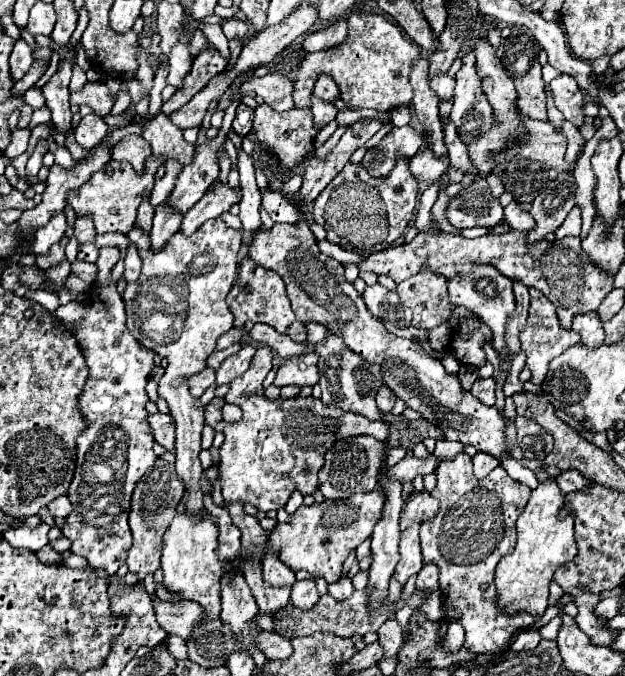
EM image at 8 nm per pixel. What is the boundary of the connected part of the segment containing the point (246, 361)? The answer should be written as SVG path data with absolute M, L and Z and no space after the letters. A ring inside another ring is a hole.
M244 345L238 355L232 355L228 359L224 359L220 369L216 371L216 385L224 385L224 383L230 383L236 377L240 377L246 371L246 367L250 365L250 359L252 359L254 351L256 351L256 347Z

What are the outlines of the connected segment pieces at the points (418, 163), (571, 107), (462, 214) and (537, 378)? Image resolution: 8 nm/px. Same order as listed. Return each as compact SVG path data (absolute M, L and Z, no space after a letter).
M424 149L424 151L418 151L408 165L416 181L420 181L422 185L432 185L448 169L448 159L436 159L430 149Z
M566 73L558 75L550 83L550 91L552 91L552 97L554 97L554 105L562 111L564 119L574 123L576 127L580 127L582 121L584 121L584 113L582 113L584 93L578 87L578 83L574 81L574 77L566 75Z
M486 179L472 181L458 197L450 199L448 221L456 229L466 227L494 227L504 219L498 199L490 195Z
M530 289L530 317L528 317L528 325L522 329L520 333L520 341L522 341L522 351L526 353L526 365L532 371L532 383L534 385L542 385L542 381L546 379L548 373L548 365L552 359L556 359L558 355L562 355L562 351L566 351L568 347L572 347L574 343L580 341L580 335L574 331L566 331L558 325L558 317L556 317L556 307L540 293Z

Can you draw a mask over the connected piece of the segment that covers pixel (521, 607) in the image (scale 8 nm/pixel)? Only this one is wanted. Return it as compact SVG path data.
M548 479L540 483L524 507L522 515L516 521L518 541L510 555L502 557L496 571L496 607L502 609L506 615L518 615L518 611L530 611L536 623L542 619L548 607L548 587L552 583L552 575L560 565L566 565L576 555L576 541L574 541L574 519L568 515L566 519L558 519L558 509L564 505L564 493L558 485Z

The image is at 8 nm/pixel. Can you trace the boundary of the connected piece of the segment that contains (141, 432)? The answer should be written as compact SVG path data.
M102 247L98 257L98 281L90 291L90 311L70 333L80 343L80 349L90 367L90 377L80 395L80 411L88 425L76 439L78 463L74 481L68 489L68 499L74 509L66 517L62 535L72 541L70 551L88 559L90 567L102 567L110 575L124 565L128 549L132 547L132 533L128 527L130 499L138 479L158 459L152 451L154 431L150 427L144 391L150 371L154 369L154 355L140 347L126 327L126 311L116 285L110 283L110 271L120 259L118 247Z

